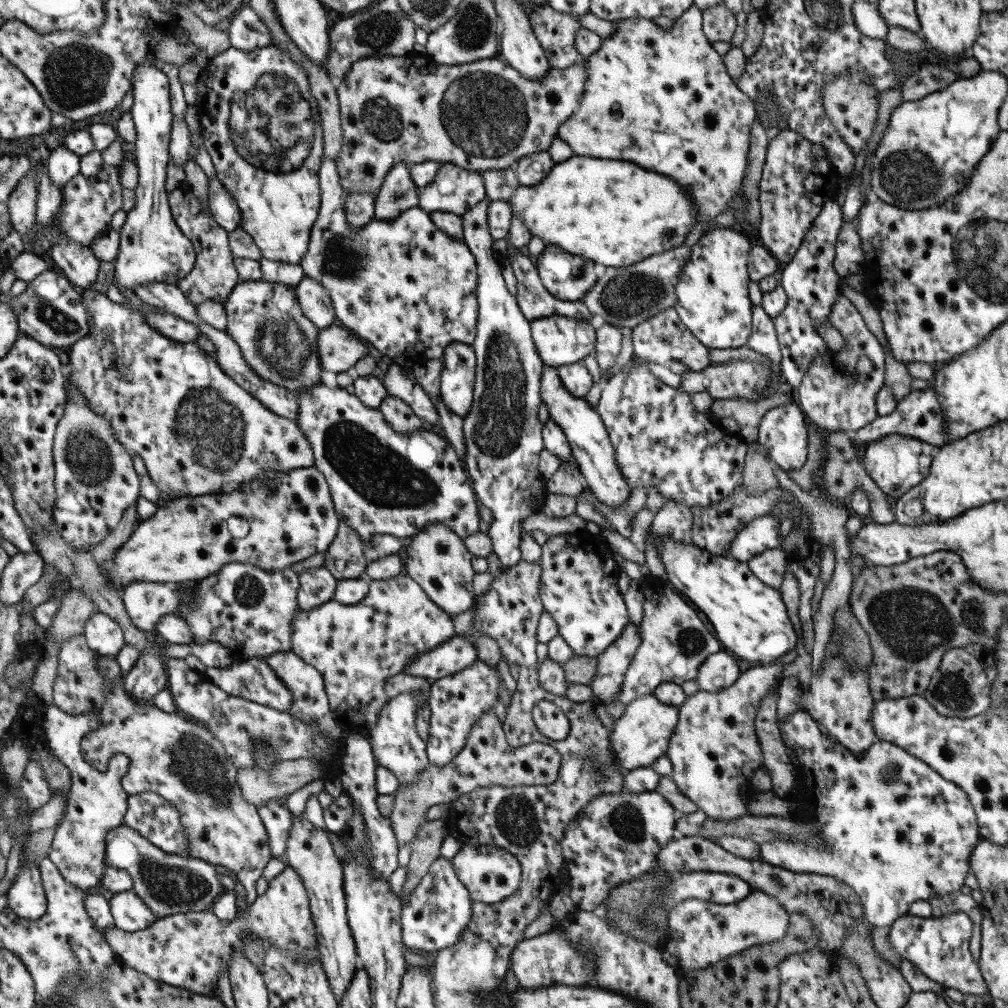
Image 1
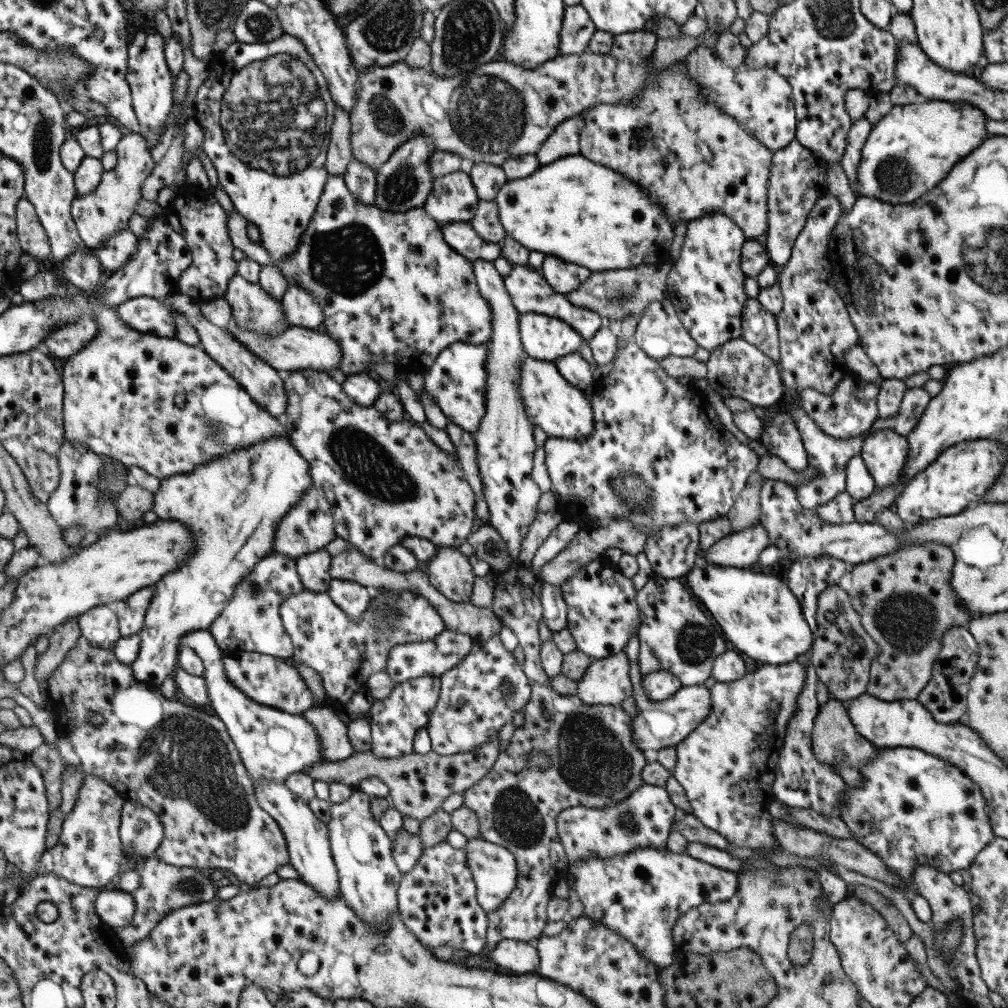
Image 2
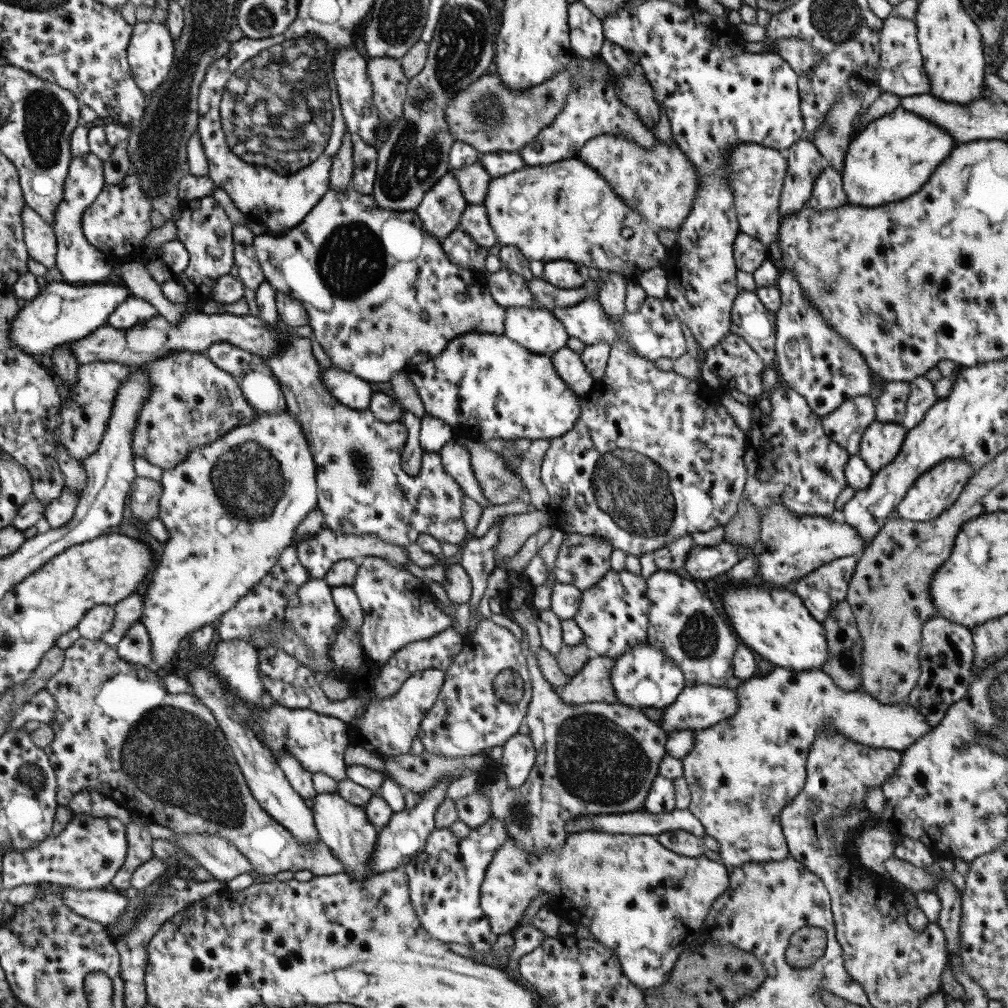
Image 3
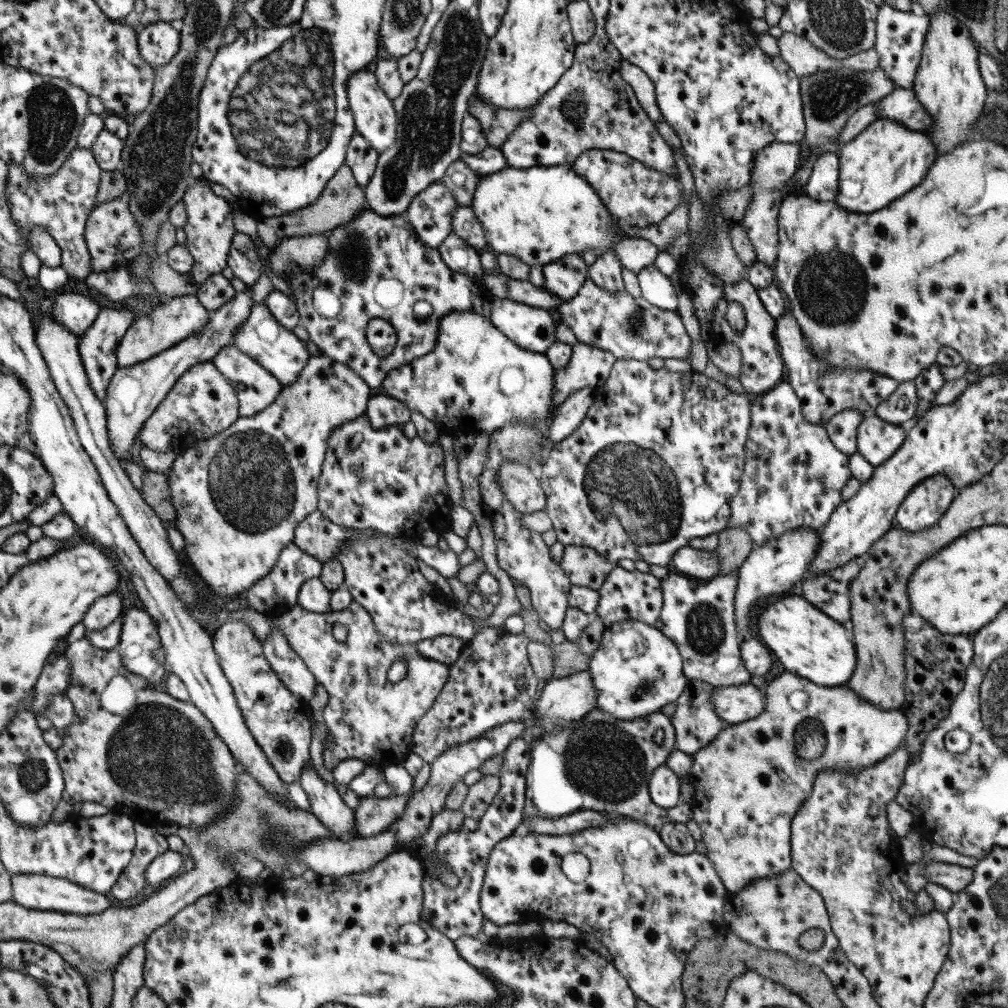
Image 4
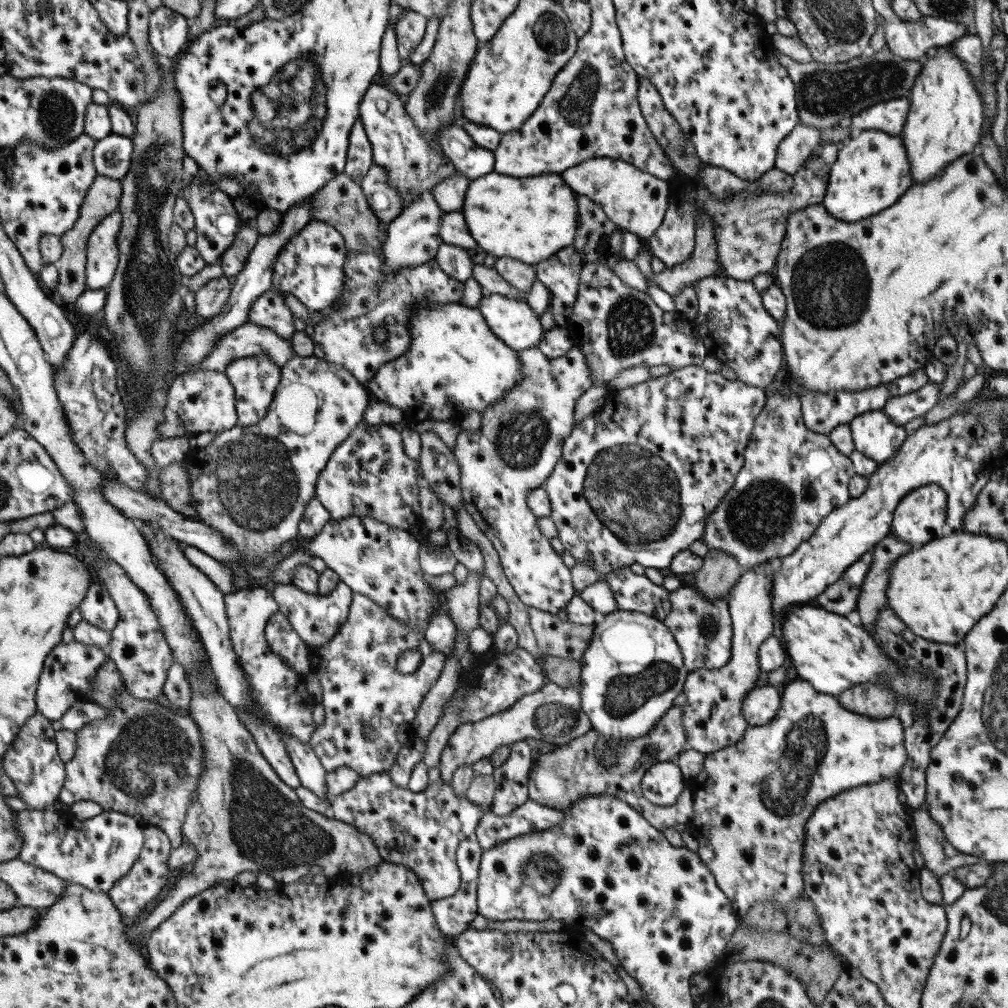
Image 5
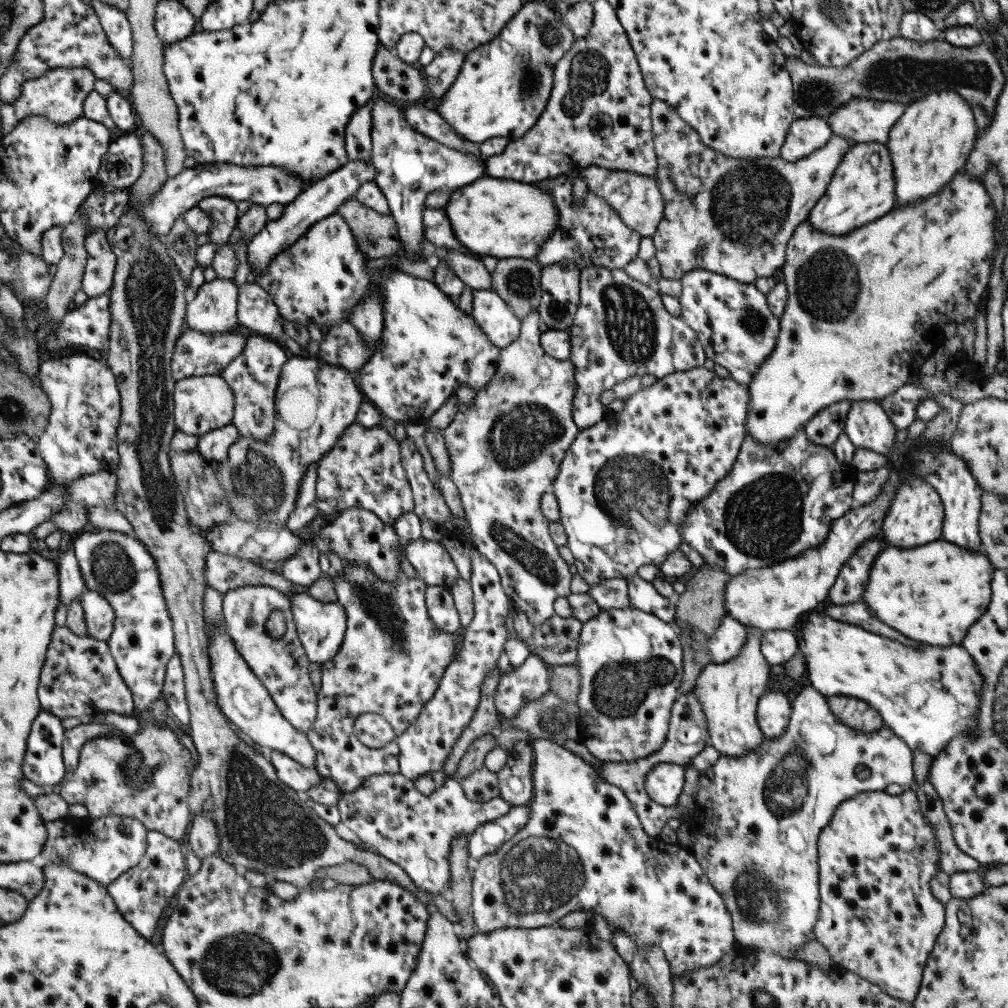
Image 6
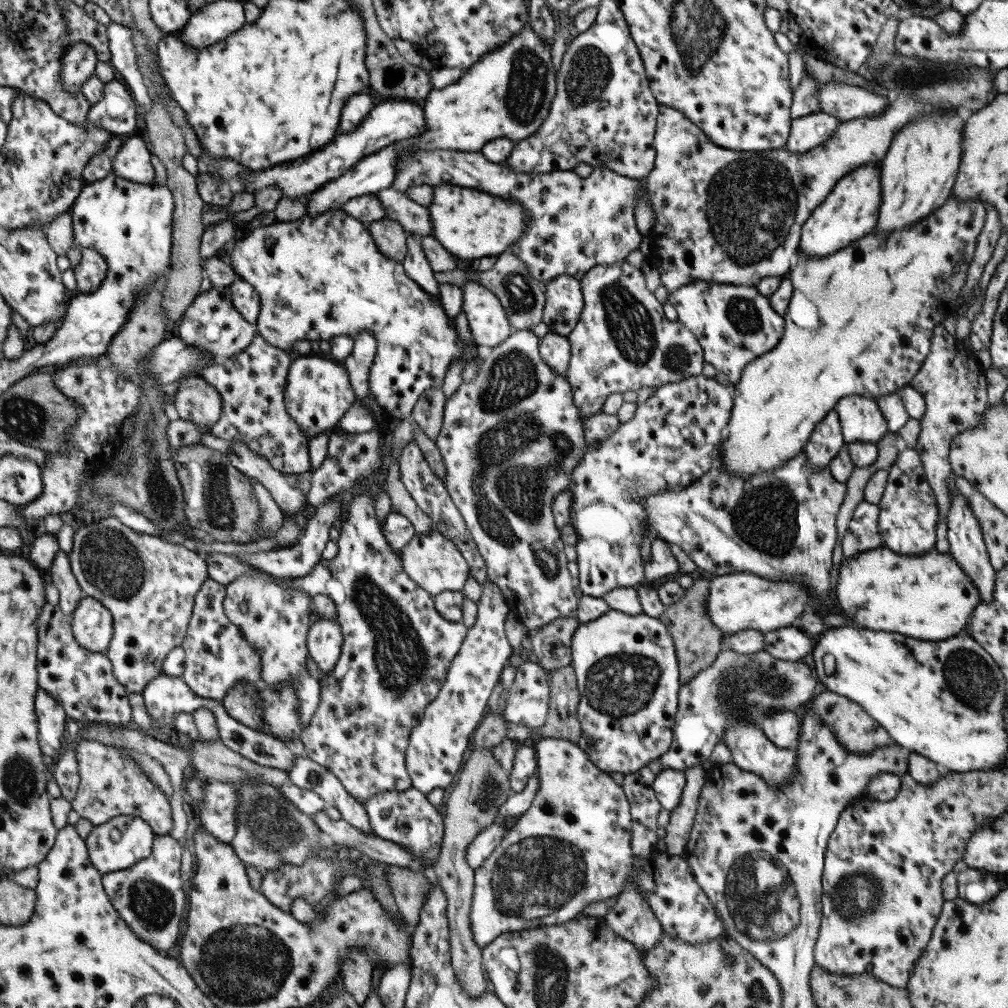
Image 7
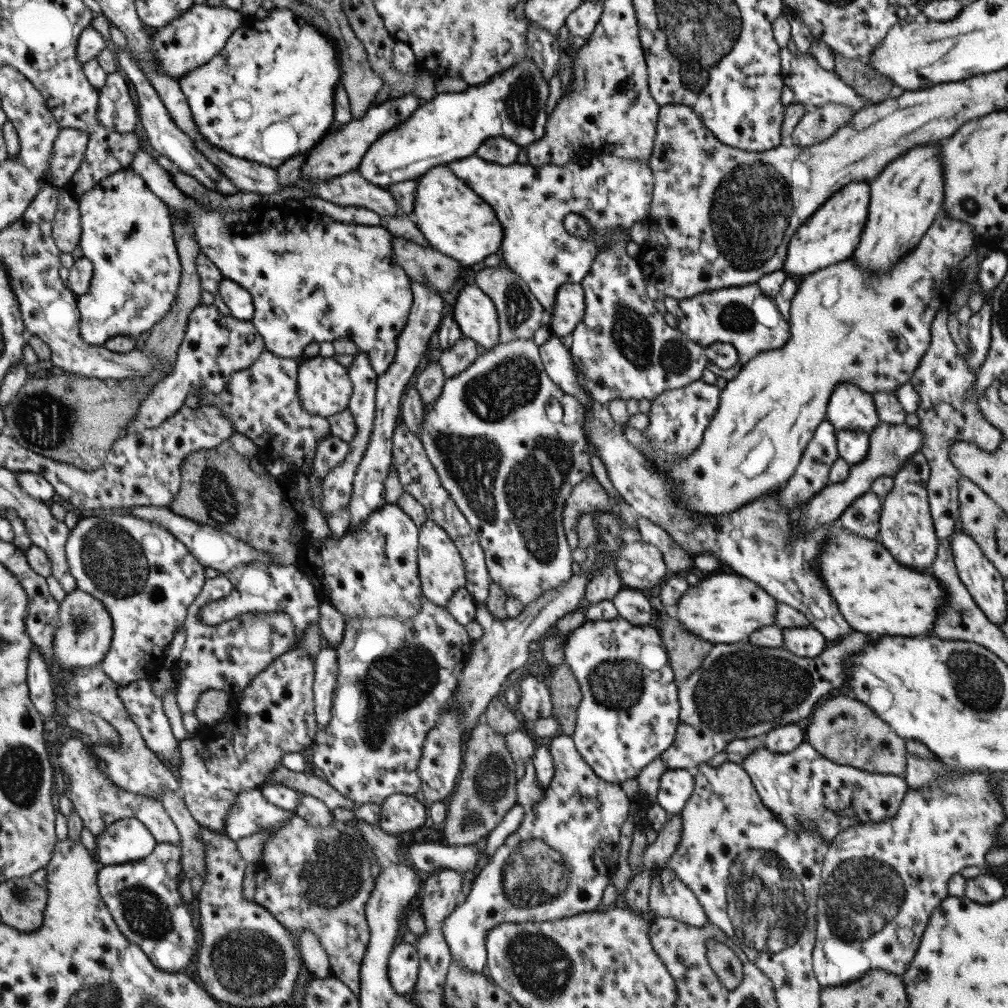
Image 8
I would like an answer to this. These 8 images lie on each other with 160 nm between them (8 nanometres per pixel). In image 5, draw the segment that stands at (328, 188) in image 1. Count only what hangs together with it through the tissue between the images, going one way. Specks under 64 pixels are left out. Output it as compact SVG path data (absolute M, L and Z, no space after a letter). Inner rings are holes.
M382 247L368 251L347 249L342 270L344 274L343 288L338 297L330 304L331 314L329 313L330 308L321 312L324 317L314 325L314 334L311 338L313 343L311 356L343 367L361 384L367 383L380 366L397 358L407 350L410 343L408 322L410 322L412 308L416 302L426 300L426 302L441 302L443 304L459 303L463 296L463 283L443 272L434 258L419 266L402 266L392 275L384 275L382 273L383 267ZM378 324L383 324L387 330L387 341L381 345L375 343L371 337L373 328Z

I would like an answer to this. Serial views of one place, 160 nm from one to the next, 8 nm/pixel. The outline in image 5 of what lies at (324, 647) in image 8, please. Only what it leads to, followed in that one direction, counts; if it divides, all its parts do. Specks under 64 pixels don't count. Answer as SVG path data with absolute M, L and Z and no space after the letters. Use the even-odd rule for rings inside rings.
M339 583L331 590L331 593L327 595L311 595L303 593L301 590L297 589L293 585L275 585L272 592L273 601L277 604L277 609L280 614L285 616L287 622L293 627L293 630L296 632L299 639L305 644L308 650L314 650L316 654L337 634L340 624L345 622L349 606L351 603L351 590L347 585Z

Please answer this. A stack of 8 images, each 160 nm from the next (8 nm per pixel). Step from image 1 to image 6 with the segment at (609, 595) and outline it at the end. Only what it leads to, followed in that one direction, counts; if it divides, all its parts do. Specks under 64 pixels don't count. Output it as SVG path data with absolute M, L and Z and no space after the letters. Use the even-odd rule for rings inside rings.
M636 575L624 580L627 598L632 608L654 615L662 622L672 624L675 619L674 600L660 596L649 582L639 579Z

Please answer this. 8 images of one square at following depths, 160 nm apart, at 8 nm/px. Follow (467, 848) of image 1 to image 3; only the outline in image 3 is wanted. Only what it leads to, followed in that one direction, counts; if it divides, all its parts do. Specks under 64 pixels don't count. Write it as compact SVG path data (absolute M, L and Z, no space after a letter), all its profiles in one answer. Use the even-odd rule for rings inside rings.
M581 831L566 835L559 851L523 851L507 838L486 866L479 889L479 904L494 935L511 933L523 911L539 892L550 894L549 909L560 919L582 924L592 937L612 950L622 973L644 994L660 989L678 954L703 937L703 919L711 903L727 888L728 871L704 855L690 858L670 852L647 834Z

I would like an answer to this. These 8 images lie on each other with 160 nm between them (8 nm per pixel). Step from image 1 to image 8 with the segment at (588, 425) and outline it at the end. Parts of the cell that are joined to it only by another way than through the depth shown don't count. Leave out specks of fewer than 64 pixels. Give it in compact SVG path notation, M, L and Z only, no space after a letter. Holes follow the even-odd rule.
M141 149L135 153L135 158L131 160L130 168L135 171L140 179L147 185L147 188L156 195L157 199L161 199L169 208L172 214L172 220L181 213L184 218L182 221L189 228L191 238L195 240L199 253L204 254L213 265L219 269L223 279L231 280L242 286L251 295L252 305L254 308L250 321L255 327L255 330L261 335L264 342L264 349L274 354L276 357L294 359L302 353L303 348L309 342L333 342L337 339L347 339L358 348L359 351L366 354L370 360L372 370L375 372L376 377L385 373L387 367L393 362L393 357L396 351L396 340L401 330L407 322L407 315L412 305L412 290L410 289L410 280L405 274L405 271L394 262L392 258L391 247L391 234L387 230L378 226L357 226L358 224L347 224L344 222L334 221L326 214L320 214L315 210L302 211L298 215L294 215L289 209L284 207L276 207L271 211L267 206L252 206L239 210L209 210L205 209L200 204L194 201L194 198L189 198L187 194L171 182L171 174L160 168L156 164L156 160L151 158L149 154Z

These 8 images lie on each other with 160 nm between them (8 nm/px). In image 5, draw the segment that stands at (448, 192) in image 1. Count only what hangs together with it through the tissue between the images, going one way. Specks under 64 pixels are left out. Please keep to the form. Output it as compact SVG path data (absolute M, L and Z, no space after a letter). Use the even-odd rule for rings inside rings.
M424 190L409 205L405 205L401 212L386 225L386 237L382 245L384 258L382 273L392 275L402 266L419 266L433 259L442 244L438 231L443 215L444 212L439 208L430 190Z

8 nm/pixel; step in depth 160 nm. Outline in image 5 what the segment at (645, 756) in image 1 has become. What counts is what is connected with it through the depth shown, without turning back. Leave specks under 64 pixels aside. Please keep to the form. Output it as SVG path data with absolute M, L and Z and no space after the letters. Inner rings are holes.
M759 684L751 688L741 699L741 713L748 725L762 725L771 722L780 703L780 689Z

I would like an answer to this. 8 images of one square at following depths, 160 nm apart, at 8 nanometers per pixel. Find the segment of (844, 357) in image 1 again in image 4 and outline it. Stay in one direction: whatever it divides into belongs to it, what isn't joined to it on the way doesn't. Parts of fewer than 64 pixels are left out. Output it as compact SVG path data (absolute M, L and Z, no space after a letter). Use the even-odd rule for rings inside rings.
M845 409L834 414L827 424L824 424L829 440L839 452L846 455L856 452L856 426L859 426L865 416L866 414L859 411Z

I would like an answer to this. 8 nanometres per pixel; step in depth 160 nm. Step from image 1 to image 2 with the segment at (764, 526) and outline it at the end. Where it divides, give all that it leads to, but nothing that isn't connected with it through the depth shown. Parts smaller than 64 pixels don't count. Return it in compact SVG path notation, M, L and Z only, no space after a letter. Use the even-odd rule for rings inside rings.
M758 520L715 541L703 553L702 561L724 567L752 568L767 545L767 531Z

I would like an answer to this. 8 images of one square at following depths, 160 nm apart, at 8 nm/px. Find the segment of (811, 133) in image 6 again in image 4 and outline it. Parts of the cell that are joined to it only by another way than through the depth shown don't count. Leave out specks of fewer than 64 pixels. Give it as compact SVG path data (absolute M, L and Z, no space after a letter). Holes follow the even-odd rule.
M800 142L771 143L755 154L753 172L748 185L752 190L748 205L744 210L742 220L738 224L743 228L745 235L752 244L756 254L756 261L771 266L775 260L778 237L776 214L780 202L784 199L780 188L795 174L799 165Z

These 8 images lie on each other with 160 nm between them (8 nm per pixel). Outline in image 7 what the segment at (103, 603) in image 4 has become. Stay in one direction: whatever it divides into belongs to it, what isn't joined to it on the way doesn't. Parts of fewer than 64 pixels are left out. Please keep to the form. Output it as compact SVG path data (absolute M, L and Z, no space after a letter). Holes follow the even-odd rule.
M83 595L71 613L73 640L85 652L105 653L112 638L112 617L95 598Z

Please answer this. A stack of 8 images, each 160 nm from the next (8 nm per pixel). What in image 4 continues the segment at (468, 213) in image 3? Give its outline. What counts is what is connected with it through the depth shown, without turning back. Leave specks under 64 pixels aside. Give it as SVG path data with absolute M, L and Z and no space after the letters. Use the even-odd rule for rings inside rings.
M458 206L451 217L451 234L480 251L487 250L483 230L471 206Z

